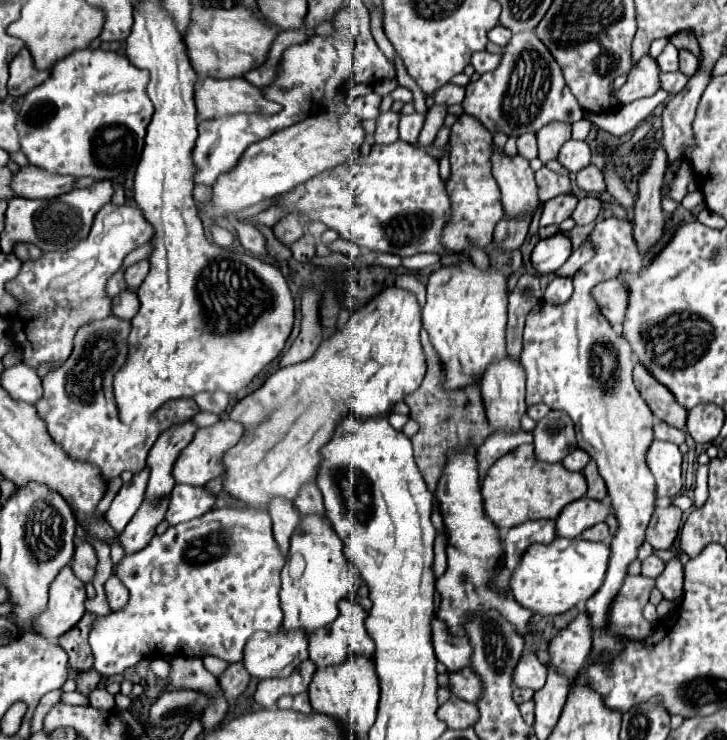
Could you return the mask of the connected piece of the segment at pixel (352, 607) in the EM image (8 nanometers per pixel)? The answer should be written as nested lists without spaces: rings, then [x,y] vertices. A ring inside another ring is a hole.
[[[345,598],[339,602],[339,616],[333,624],[327,624],[325,628],[319,628],[311,638],[309,638],[309,658],[317,664],[317,668],[331,666],[331,664],[343,664],[349,654],[363,654],[367,658],[373,658],[375,644],[369,638],[363,620],[365,620],[365,610],[353,602],[351,598]]]

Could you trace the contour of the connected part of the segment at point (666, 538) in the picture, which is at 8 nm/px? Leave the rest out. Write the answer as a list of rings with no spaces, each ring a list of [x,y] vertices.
[[[675,506],[657,508],[653,512],[653,518],[651,518],[649,528],[647,528],[647,542],[655,550],[671,548],[677,534],[679,534],[681,518],[683,518],[683,512],[679,508],[675,508]]]

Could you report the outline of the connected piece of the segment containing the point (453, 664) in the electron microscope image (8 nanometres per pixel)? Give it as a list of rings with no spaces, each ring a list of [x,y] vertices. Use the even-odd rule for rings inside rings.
[[[435,618],[433,624],[433,646],[435,646],[435,656],[439,662],[443,662],[447,666],[449,672],[457,672],[459,668],[467,668],[471,666],[471,654],[473,654],[473,646],[469,644],[467,638],[455,638],[449,634],[447,626]]]

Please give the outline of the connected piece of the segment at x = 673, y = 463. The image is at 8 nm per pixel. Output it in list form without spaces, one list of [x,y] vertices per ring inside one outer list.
[[[653,440],[647,452],[647,464],[657,482],[657,498],[673,498],[682,488],[683,456],[677,444]]]

